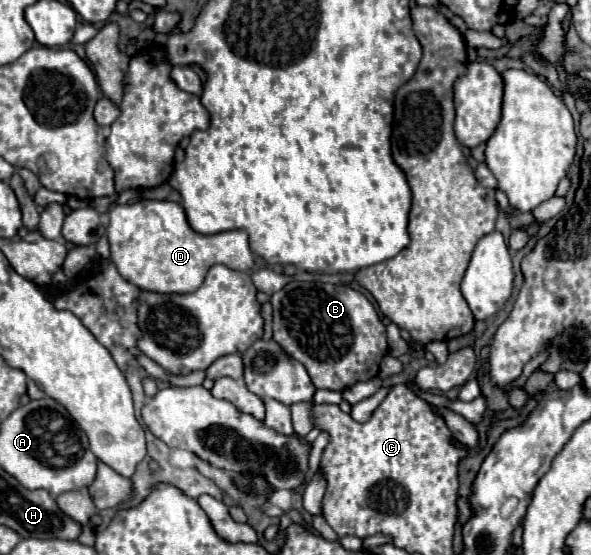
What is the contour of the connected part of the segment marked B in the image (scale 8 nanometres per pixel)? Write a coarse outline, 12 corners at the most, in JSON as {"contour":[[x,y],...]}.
{"contour":[[292,280],[274,340],[316,388],[378,376],[386,328],[358,290]]}

